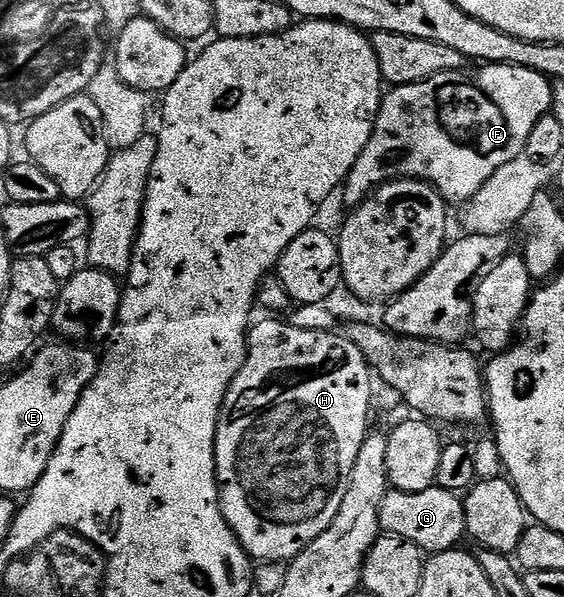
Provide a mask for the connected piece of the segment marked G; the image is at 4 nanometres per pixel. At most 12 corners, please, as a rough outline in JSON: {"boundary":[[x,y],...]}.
{"boundary":[[441,487],[388,491],[379,527],[424,553],[467,531],[463,500]]}

